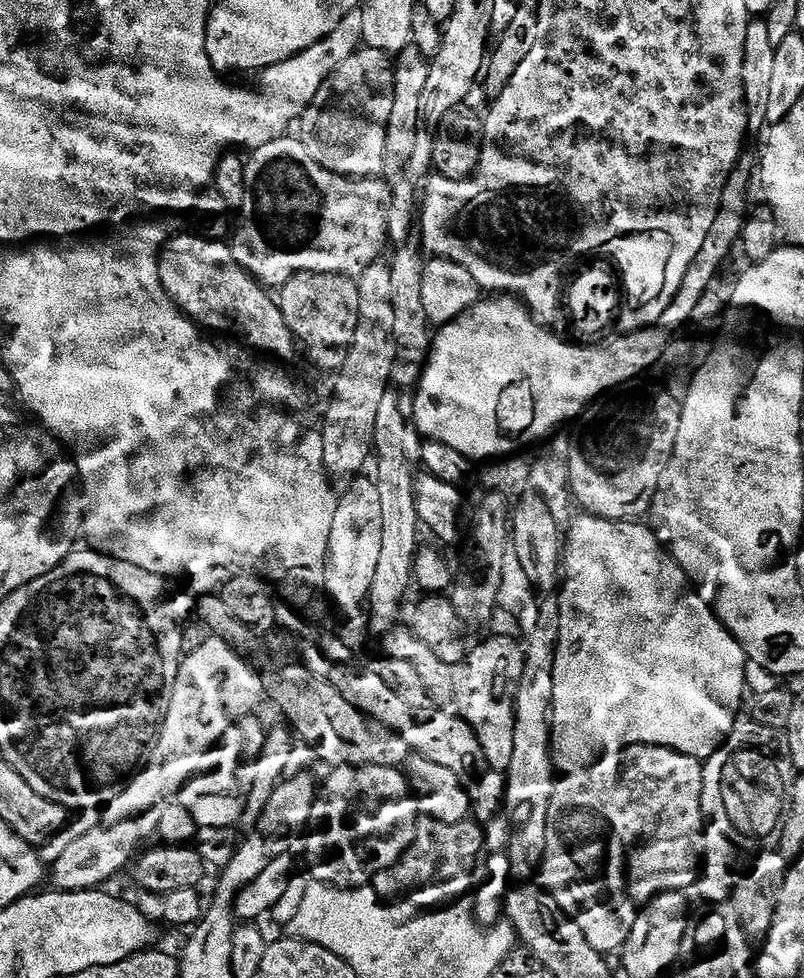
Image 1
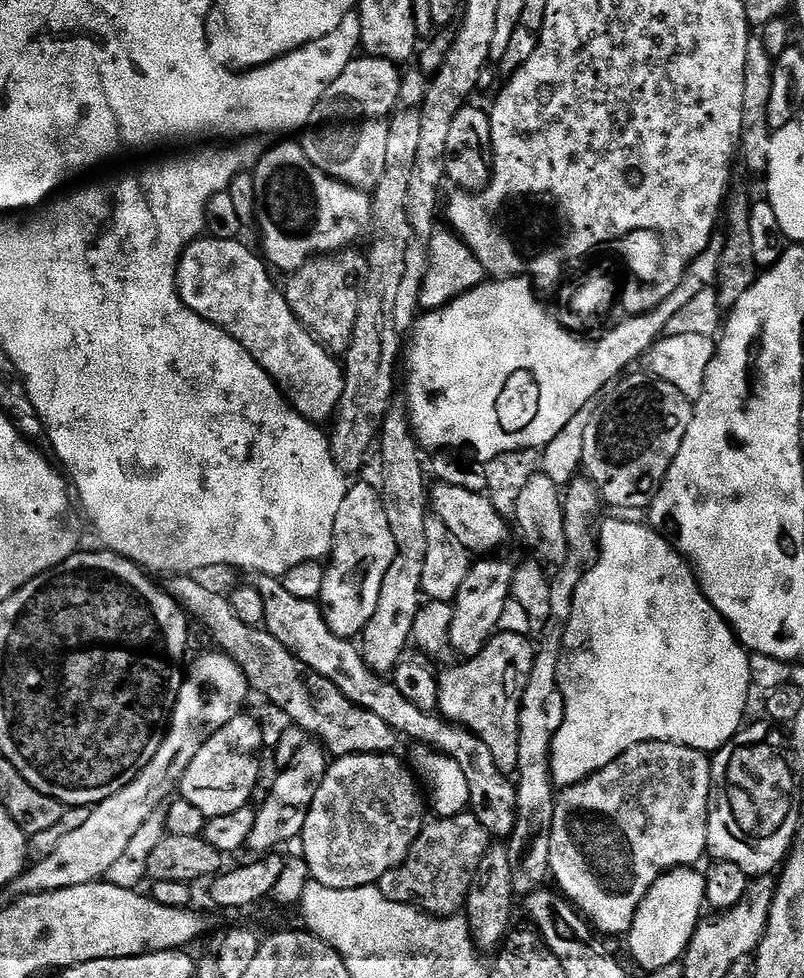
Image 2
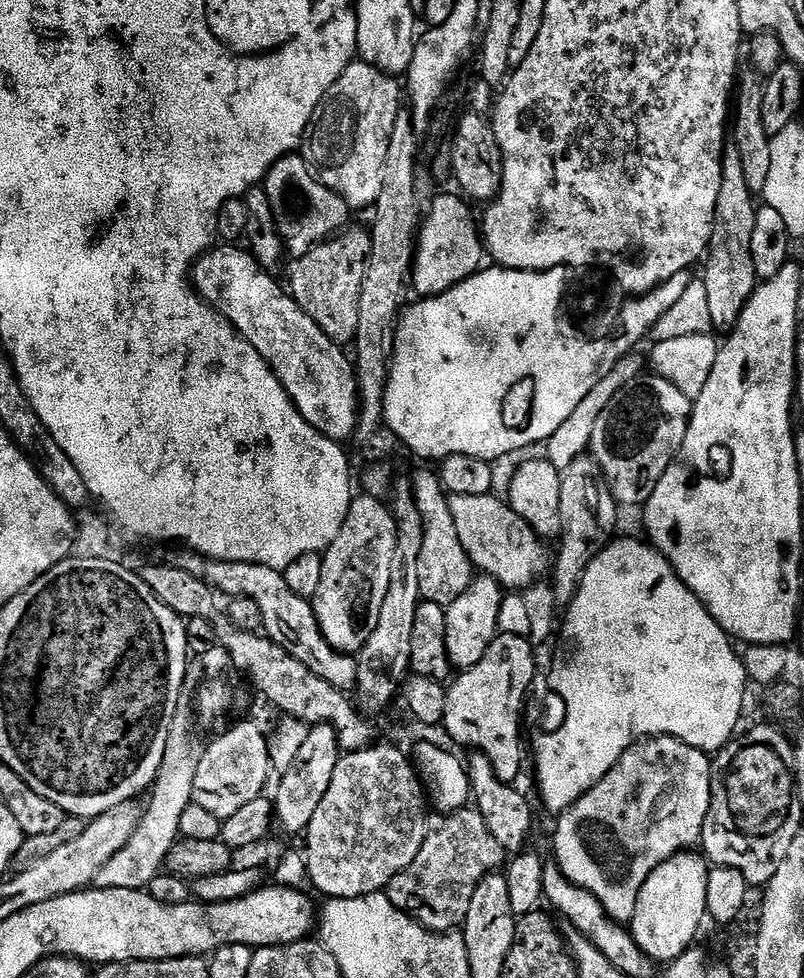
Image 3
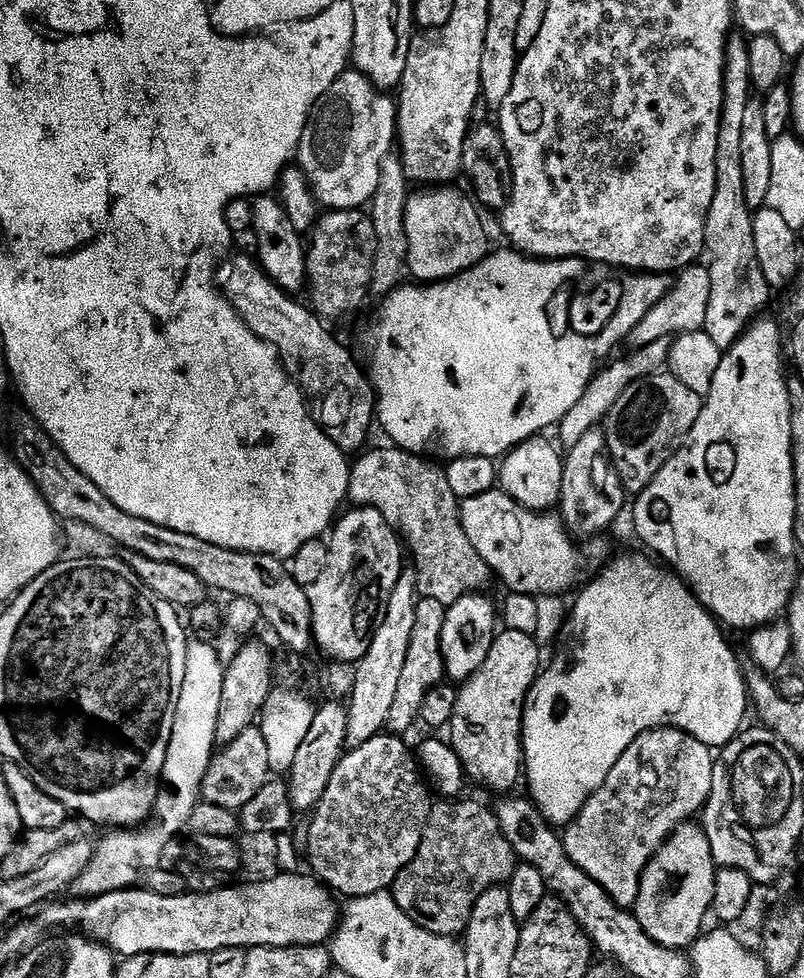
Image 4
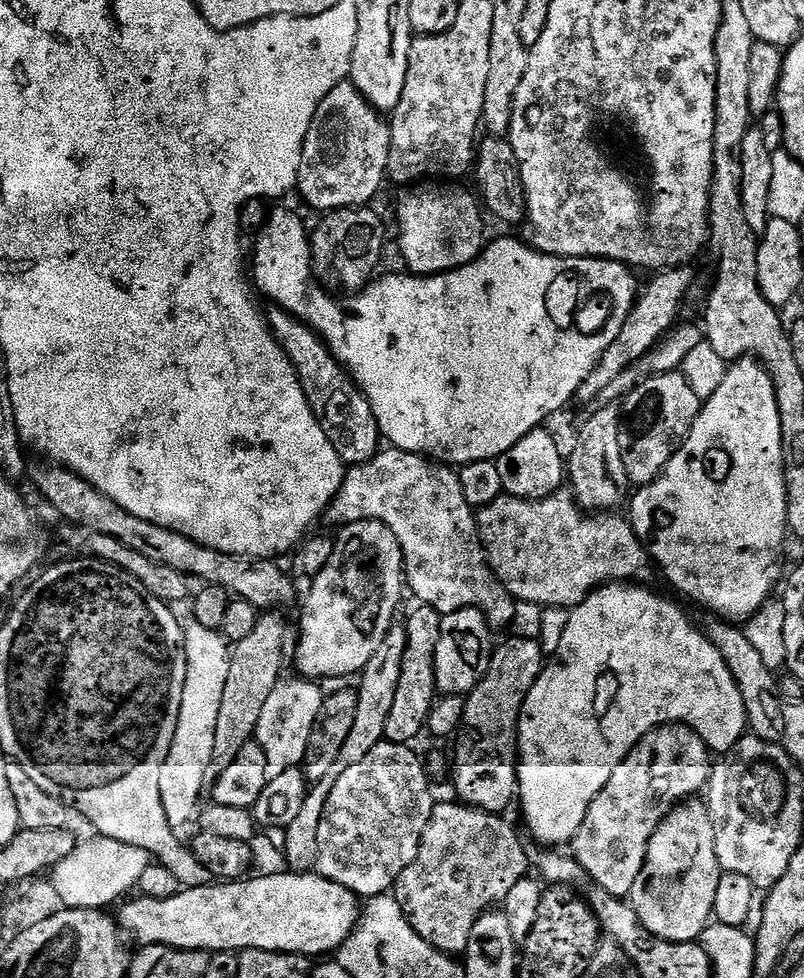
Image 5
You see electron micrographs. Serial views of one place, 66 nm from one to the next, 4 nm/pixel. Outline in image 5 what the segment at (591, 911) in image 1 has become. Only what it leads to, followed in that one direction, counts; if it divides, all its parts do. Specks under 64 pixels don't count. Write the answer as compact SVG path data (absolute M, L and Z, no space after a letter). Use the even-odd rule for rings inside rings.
M664 724L661 728L646 733L633 746L627 758L616 767L614 774L610 774L610 782L606 782L602 794L590 802L590 810L586 810L582 826L570 842L571 855L584 867L586 874L590 874L593 884L602 886L602 890L612 896L631 897L634 882L638 882L638 874L642 874L654 830L658 830L658 826L676 805L685 803L689 798L695 797L692 796L695 792L703 793L709 787L713 772L708 756L710 757L710 749L702 742L700 735L685 724Z

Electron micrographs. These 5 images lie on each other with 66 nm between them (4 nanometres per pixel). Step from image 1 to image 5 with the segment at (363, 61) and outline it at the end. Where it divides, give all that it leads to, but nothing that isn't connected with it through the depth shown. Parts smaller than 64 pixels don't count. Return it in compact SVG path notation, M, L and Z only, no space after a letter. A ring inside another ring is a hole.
M345 82L334 86L334 90L330 90L330 94L326 94L326 98L322 98L322 102L318 106L318 110L314 114L314 122L310 122L310 130L306 134L306 142L302 150L302 166L300 173L296 179L296 188L300 196L312 208L317 208L317 213L327 214L335 212L337 208L359 208L361 206L371 205L372 199L380 192L380 187L386 184L386 173L388 171L388 155L390 154L390 124L387 119L374 107L373 101L367 100L361 92L353 86L351 82Z

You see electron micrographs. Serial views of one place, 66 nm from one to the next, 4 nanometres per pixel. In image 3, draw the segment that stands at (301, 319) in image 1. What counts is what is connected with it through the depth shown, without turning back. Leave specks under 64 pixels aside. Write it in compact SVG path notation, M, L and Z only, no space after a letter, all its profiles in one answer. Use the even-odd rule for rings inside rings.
M349 226L336 233L328 240L320 244L315 244L309 252L295 257L291 261L292 273L286 279L287 287L290 289L293 298L322 326L322 334L326 334L335 344L348 346L355 341L358 330L358 298L362 298L362 282L366 278L366 266L368 265L368 255L372 245L372 234L367 227L355 228Z

